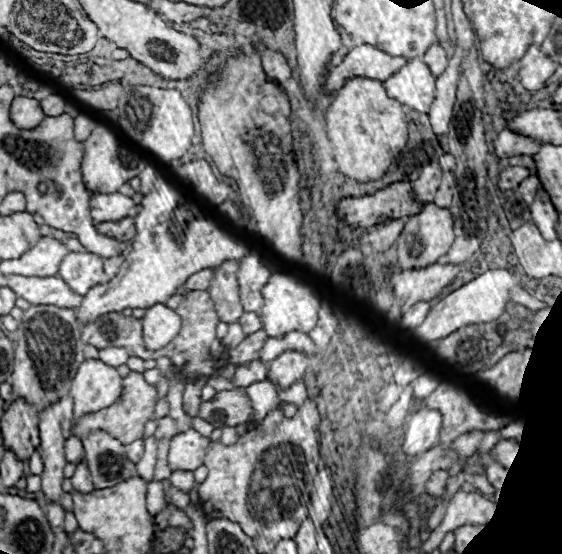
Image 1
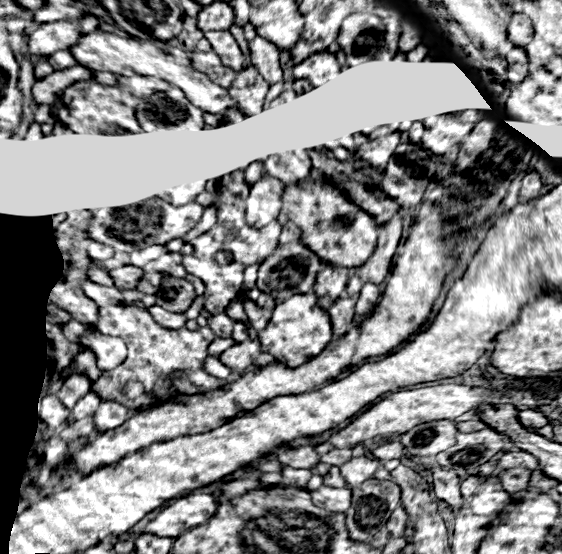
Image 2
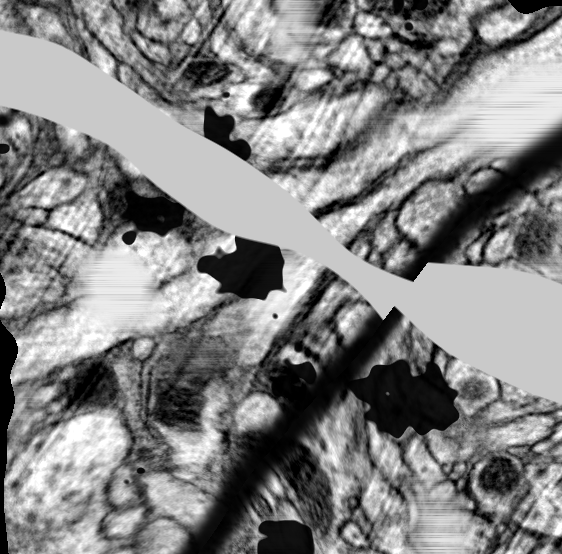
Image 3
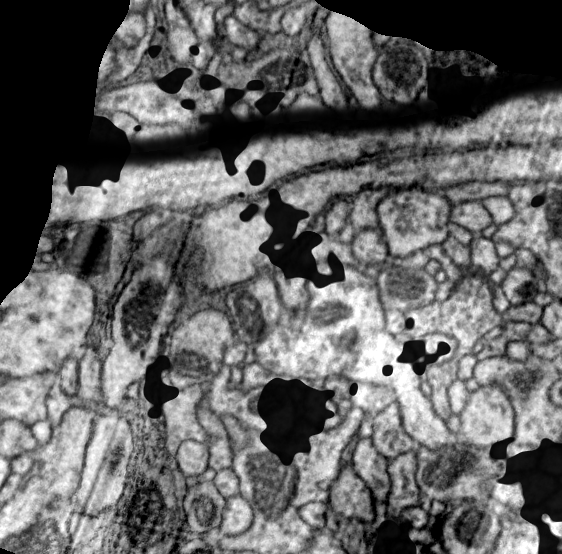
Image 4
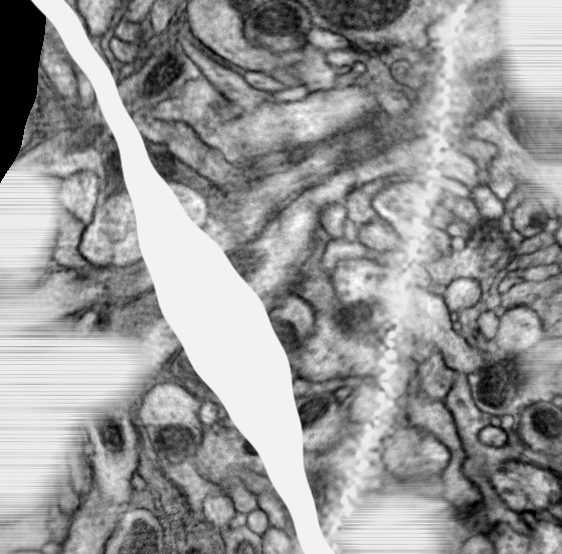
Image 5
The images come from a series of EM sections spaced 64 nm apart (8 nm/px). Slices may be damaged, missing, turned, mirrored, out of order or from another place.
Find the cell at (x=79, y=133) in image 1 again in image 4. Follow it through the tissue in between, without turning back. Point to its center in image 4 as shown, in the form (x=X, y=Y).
(x=231, y=425)

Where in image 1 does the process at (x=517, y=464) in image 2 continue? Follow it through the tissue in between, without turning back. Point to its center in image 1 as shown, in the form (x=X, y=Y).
(x=508, y=179)

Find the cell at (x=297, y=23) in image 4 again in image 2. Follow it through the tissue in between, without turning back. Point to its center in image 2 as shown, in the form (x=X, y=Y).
(x=467, y=486)

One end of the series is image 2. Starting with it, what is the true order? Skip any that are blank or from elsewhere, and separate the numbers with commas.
2, 3, 4, 5, 1

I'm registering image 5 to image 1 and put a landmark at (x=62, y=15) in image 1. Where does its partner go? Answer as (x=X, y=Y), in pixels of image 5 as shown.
(x=125, y=551)

